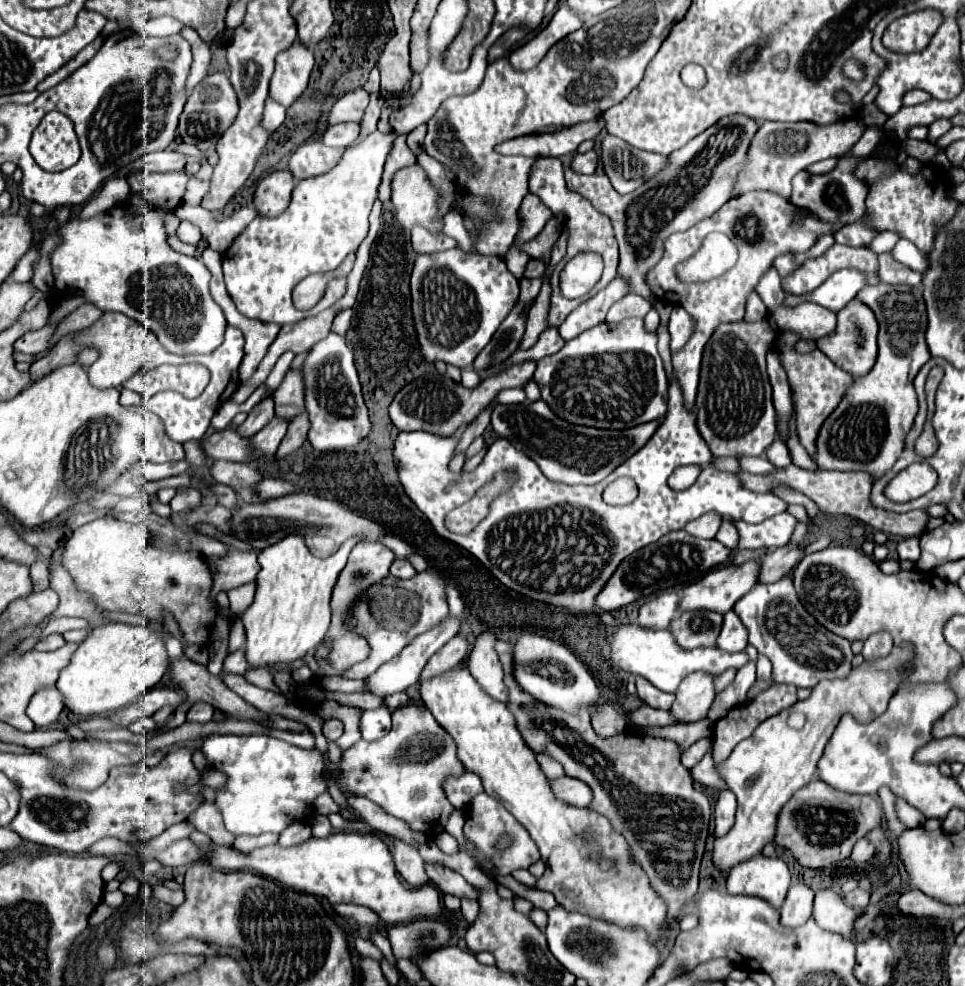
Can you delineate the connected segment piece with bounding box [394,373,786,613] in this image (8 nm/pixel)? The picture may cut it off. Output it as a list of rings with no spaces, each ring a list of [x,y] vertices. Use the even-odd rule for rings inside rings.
[[[676,373],[672,375],[670,381],[670,405],[668,405],[668,413],[662,419],[656,435],[644,445],[644,449],[640,449],[640,453],[632,455],[632,459],[628,459],[624,465],[620,465],[616,471],[610,473],[610,477],[606,477],[604,481],[600,481],[598,485],[564,485],[564,483],[554,483],[550,479],[546,479],[540,471],[540,467],[526,455],[520,455],[520,451],[516,451],[506,439],[498,438],[487,449],[487,453],[481,463],[470,473],[466,471],[458,471],[452,473],[450,471],[450,461],[452,455],[456,451],[458,445],[458,435],[450,435],[450,437],[440,437],[428,431],[414,431],[414,433],[400,433],[394,441],[394,457],[398,461],[398,475],[400,475],[400,483],[404,485],[406,495],[416,503],[416,507],[428,517],[428,521],[432,523],[434,531],[464,547],[466,551],[470,551],[486,569],[492,571],[492,575],[506,585],[512,591],[518,591],[534,601],[540,603],[548,603],[548,605],[556,605],[556,607],[564,607],[568,611],[576,611],[576,613],[590,613],[592,607],[596,605],[596,597],[598,593],[604,589],[604,585],[608,583],[608,579],[612,577],[612,573],[616,571],[616,567],[634,551],[646,547],[648,543],[658,541],[662,535],[682,529],[688,521],[698,519],[700,515],[708,513],[708,511],[716,511],[722,517],[730,517],[730,519],[740,519],[746,523],[760,523],[776,513],[786,511],[786,503],[782,499],[778,499],[772,493],[754,493],[750,489],[744,487],[744,483],[734,475],[734,473],[726,473],[714,467],[714,455],[710,453],[706,441],[700,437],[700,431],[696,427],[696,413],[686,409],[684,405],[684,393],[682,387],[676,379]],[[682,465],[698,465],[700,467],[700,475],[696,479],[696,483],[684,491],[672,491],[668,487],[668,477],[676,467]],[[500,471],[514,471],[518,473],[518,481],[512,483],[510,489],[506,489],[504,493],[500,493],[492,503],[490,503],[490,511],[488,515],[466,535],[458,535],[452,533],[446,525],[444,525],[444,517],[456,509],[458,505],[470,501],[474,497],[474,491],[480,491],[484,485],[488,485],[496,473]],[[618,477],[632,477],[638,485],[638,497],[634,499],[634,503],[630,505],[620,505],[620,507],[612,507],[606,505],[602,501],[602,491],[608,483],[612,483]]]

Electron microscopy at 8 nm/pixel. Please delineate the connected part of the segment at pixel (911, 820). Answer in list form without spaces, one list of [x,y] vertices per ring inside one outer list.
[[[898,799],[898,805],[896,805],[896,811],[900,815],[900,819],[904,819],[904,823],[908,823],[908,827],[922,827],[926,823],[926,817],[920,815],[918,809],[910,807],[908,803],[904,803],[902,799]]]

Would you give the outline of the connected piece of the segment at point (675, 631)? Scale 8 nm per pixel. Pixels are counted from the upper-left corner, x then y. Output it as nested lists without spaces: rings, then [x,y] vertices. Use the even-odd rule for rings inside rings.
[[[684,611],[670,623],[670,631],[684,649],[714,647],[722,627],[722,615],[714,611]]]

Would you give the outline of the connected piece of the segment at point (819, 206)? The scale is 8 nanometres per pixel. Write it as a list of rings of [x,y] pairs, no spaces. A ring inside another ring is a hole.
[[[842,155],[838,165],[830,173],[812,175],[808,171],[800,171],[792,179],[790,201],[796,207],[814,213],[818,219],[824,219],[828,223],[854,223],[864,213],[864,199],[866,199],[866,193],[868,193],[868,187],[854,173],[860,161],[862,161],[860,157]]]

